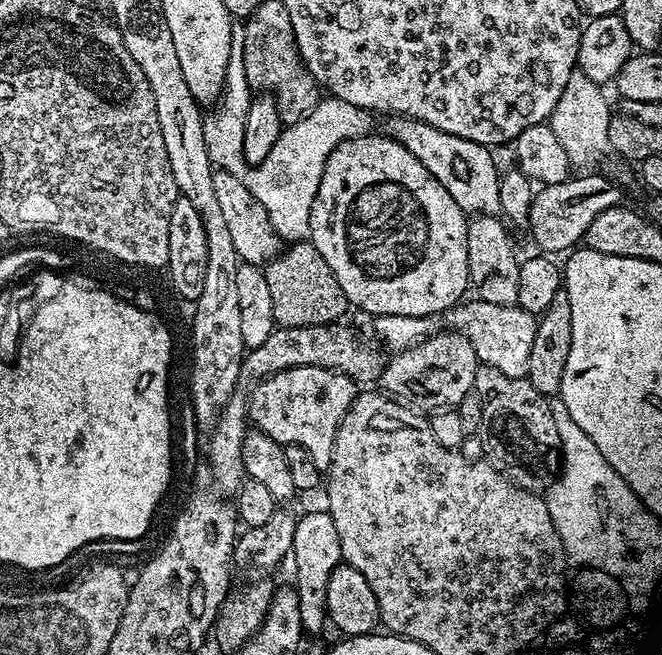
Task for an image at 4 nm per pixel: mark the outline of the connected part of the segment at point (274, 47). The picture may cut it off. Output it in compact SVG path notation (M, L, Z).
M287 18L256 19L245 19L242 24L242 66L246 66L246 82L249 89L257 93L271 94L281 125L296 124L306 118L306 114L310 114L310 110L314 110L314 106L322 98L321 81L314 78L314 74L300 59L300 51L294 38L294 26L290 26Z

